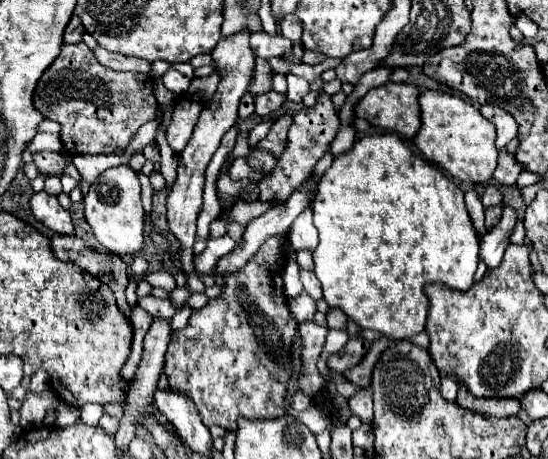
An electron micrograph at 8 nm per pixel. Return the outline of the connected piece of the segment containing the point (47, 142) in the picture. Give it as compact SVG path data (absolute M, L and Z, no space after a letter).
M36 133L34 141L26 143L26 151L30 151L30 153L38 153L42 149L60 151L62 149L62 143L60 143L58 135L52 135L52 133Z

